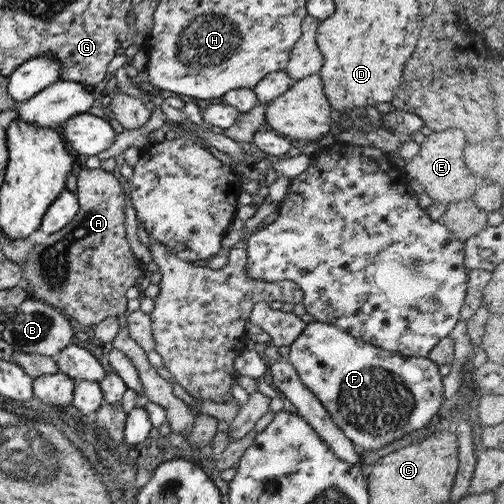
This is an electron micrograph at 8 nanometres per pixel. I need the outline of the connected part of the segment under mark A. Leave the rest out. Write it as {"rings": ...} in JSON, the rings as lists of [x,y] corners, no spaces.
{"rings":[[[84,167],[76,177],[74,193],[78,200],[77,215],[71,220],[70,225],[65,225],[61,230],[47,235],[40,244],[33,245],[26,262],[21,264],[23,280],[20,285],[29,292],[29,298],[60,310],[74,327],[81,326],[90,331],[93,325],[105,317],[117,318],[123,314],[127,302],[125,290],[129,286],[134,286],[144,267],[131,253],[125,238],[123,225],[125,195],[117,178],[100,167],[96,169]]]}

